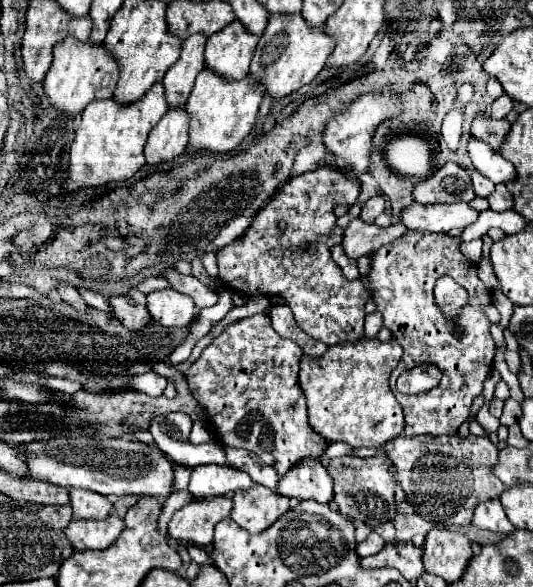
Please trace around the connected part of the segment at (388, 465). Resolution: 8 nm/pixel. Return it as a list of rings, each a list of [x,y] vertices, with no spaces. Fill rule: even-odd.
[[[388,455],[358,459],[358,457],[336,457],[326,465],[332,481],[334,481],[334,501],[340,507],[340,513],[350,521],[358,519],[370,527],[378,527],[396,517],[396,469]]]

